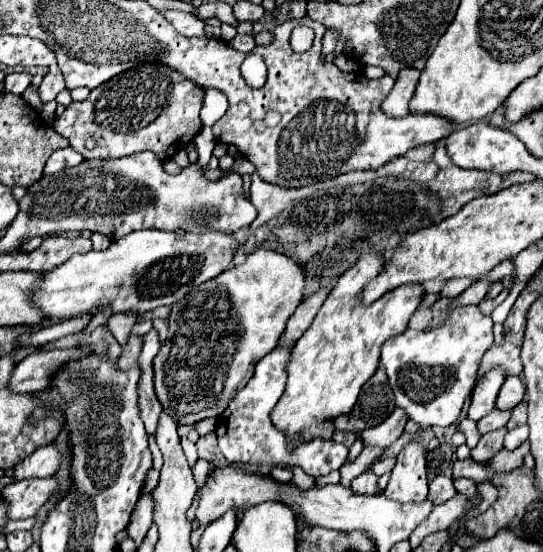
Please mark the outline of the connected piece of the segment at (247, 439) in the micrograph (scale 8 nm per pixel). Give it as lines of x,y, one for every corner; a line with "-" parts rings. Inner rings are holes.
279,344
267,356
263,356
257,366
253,378
247,382
243,390
231,400
219,422
225,426
225,434
217,434
219,450
227,458
229,464
271,464
271,466
289,466
303,468
311,476
323,476
331,470
339,470
347,458
347,448
343,444
335,444
331,440
313,438
303,442
299,436
293,442
287,442
287,434
271,424
271,410
285,390
287,380
287,362
291,358
291,348

